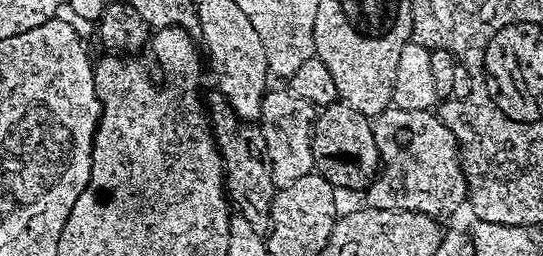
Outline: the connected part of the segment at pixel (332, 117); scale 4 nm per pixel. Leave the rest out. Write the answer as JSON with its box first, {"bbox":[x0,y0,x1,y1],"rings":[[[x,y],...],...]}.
{"bbox":[312,101,384,189],"rings":[[[344,101],[333,103],[327,113],[327,129],[316,127],[312,131],[312,158],[317,172],[340,189],[373,182],[384,163],[383,138],[378,134],[378,126],[367,120],[358,108]]]}

